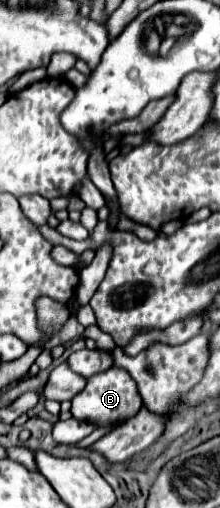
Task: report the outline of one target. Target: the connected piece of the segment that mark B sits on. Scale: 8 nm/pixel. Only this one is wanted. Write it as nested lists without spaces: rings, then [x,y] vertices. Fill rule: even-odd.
[[[109,368],[101,374],[95,374],[89,378],[85,390],[81,394],[77,394],[71,400],[71,412],[77,420],[87,420],[93,422],[95,426],[107,426],[111,422],[125,422],[131,416],[137,414],[137,410],[141,408],[141,396],[137,394],[137,386],[133,382],[133,378],[129,378],[127,370],[121,368]]]

